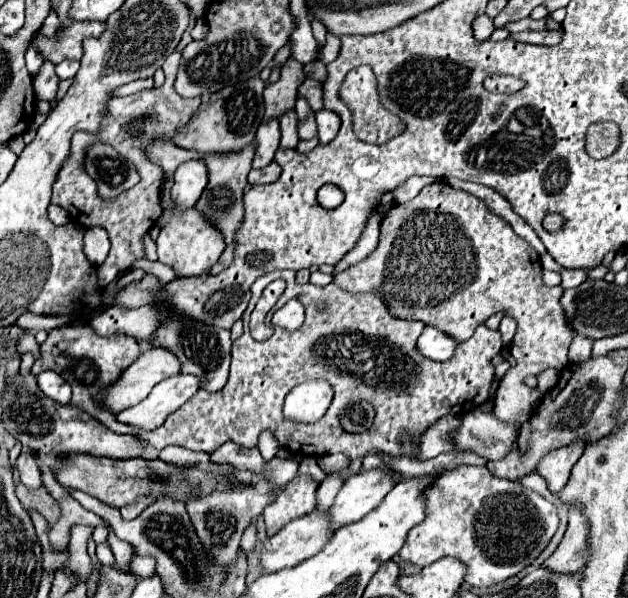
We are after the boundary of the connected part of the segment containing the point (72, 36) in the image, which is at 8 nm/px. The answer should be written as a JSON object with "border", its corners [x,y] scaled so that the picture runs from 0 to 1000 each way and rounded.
{"border":[[[140,35],[140,38],[111,38],[99,52],[83,62],[70,62],[57,55],[51,62],[51,75],[61,82],[70,102],[83,102],[86,109],[102,99],[127,99],[131,95],[131,65],[134,62],[159,62],[169,48],[169,38]]]}

